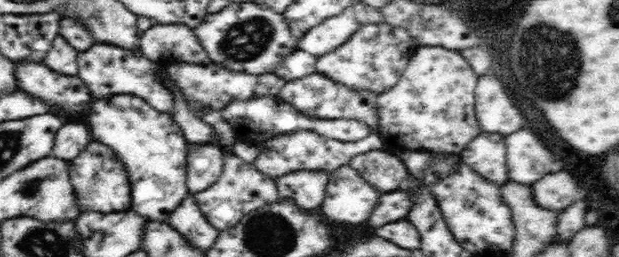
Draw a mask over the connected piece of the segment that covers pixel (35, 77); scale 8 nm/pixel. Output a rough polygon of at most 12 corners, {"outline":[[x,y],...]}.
{"outline":[[43,62],[16,64],[20,88],[80,116],[92,96]]}

